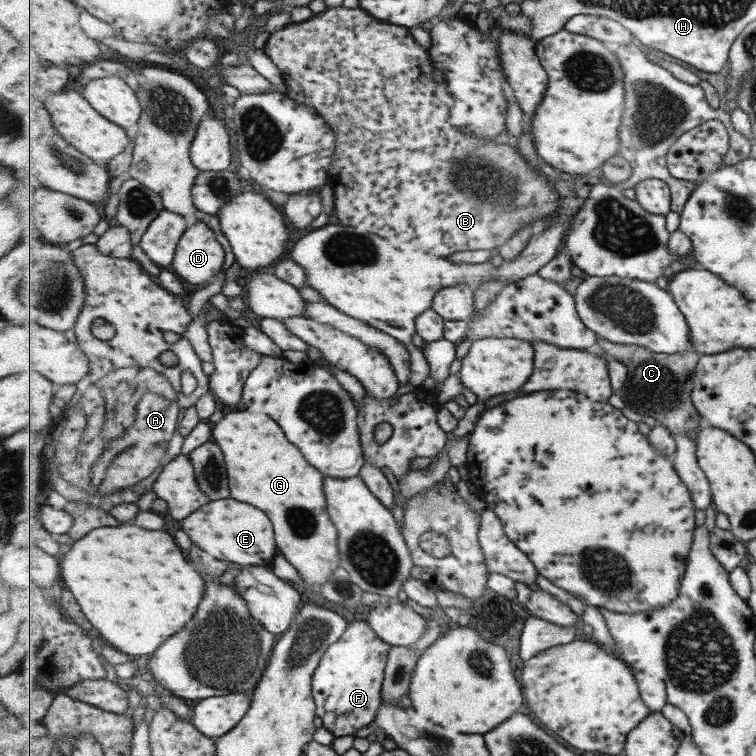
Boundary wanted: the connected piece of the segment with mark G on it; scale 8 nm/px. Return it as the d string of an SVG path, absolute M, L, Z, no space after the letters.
M230 412L213 425L213 438L227 454L227 470L231 470L231 494L239 502L245 502L264 510L274 524L278 550L301 573L304 582L319 587L327 582L335 568L339 568L341 555L338 547L338 527L330 517L325 484L326 476L315 468L298 446L283 434L283 428L273 418L253 412Z

